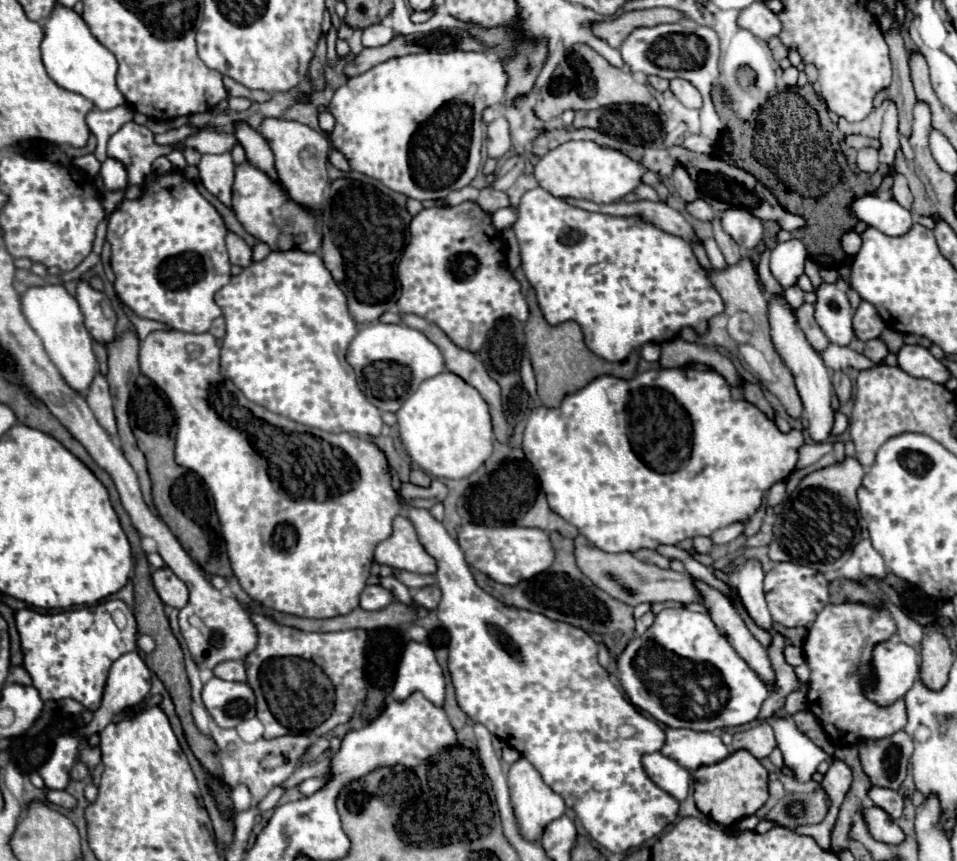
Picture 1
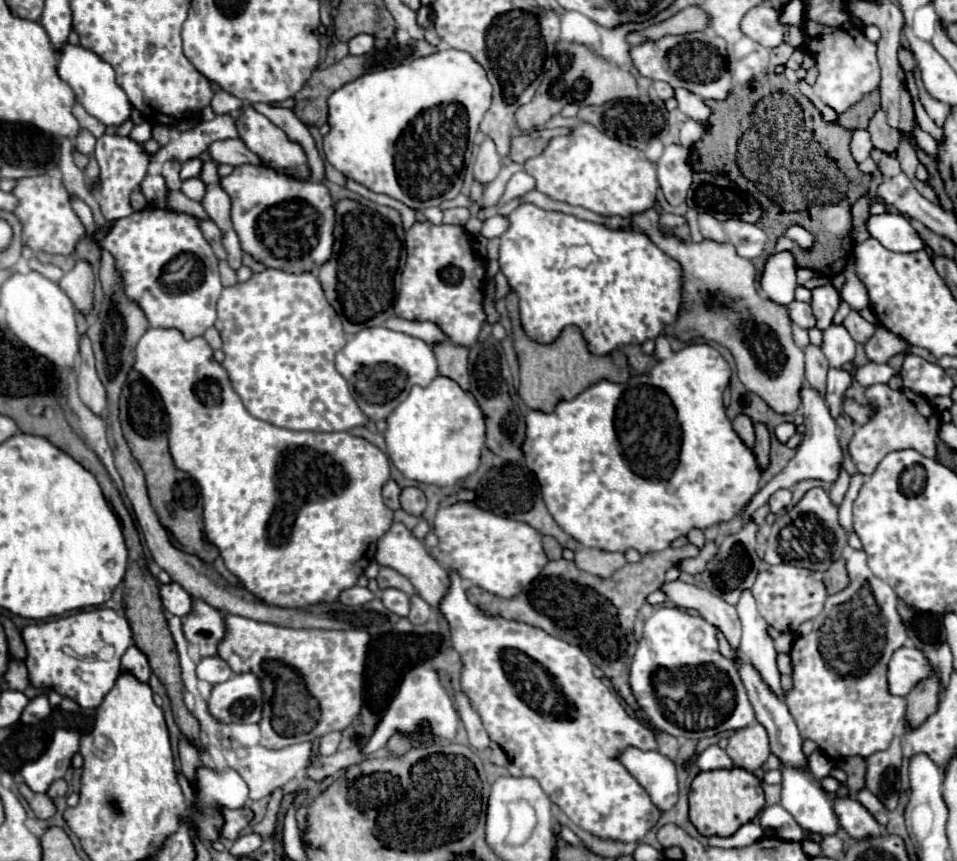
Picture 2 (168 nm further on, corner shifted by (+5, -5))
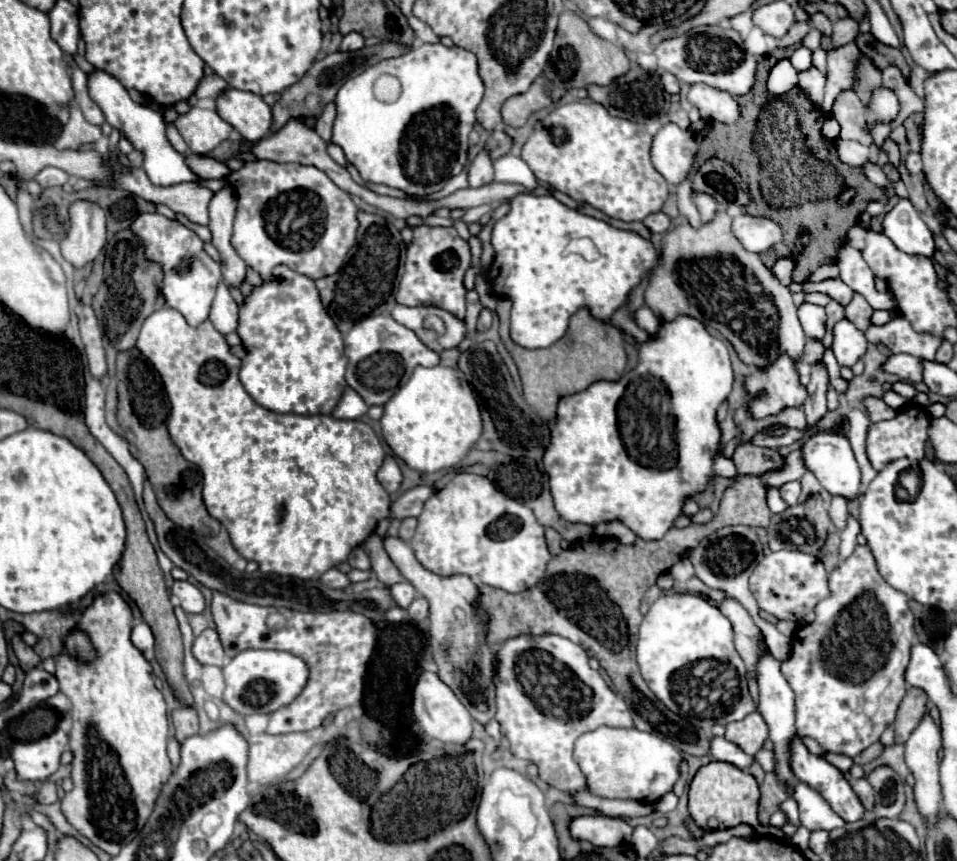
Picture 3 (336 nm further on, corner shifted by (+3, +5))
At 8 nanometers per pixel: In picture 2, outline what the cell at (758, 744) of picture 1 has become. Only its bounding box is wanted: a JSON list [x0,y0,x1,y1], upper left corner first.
[727,723,771,771]

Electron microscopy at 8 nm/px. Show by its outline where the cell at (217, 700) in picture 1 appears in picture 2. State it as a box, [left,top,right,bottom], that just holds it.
[209,673,263,723]

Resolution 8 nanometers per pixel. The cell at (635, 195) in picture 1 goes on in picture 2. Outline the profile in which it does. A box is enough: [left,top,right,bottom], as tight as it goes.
[631,209,805,413]

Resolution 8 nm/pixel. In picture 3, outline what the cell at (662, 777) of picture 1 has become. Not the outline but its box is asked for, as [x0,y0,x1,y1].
[575,727,681,803]

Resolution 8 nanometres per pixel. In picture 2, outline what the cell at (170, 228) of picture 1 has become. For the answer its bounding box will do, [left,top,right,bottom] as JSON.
[103,209,221,339]

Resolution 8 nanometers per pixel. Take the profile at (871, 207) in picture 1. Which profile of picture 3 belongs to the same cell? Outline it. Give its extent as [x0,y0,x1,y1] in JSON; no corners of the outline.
[883,199,935,257]

